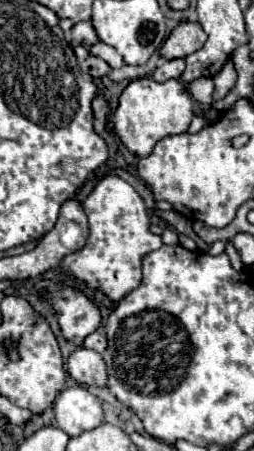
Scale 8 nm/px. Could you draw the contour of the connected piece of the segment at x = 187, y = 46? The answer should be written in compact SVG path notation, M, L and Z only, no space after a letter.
M179 23L171 35L167 37L167 41L161 47L161 57L163 59L179 59L179 57L187 57L191 53L195 53L197 49L203 47L203 43L207 41L207 35L203 31L203 27L199 23Z

